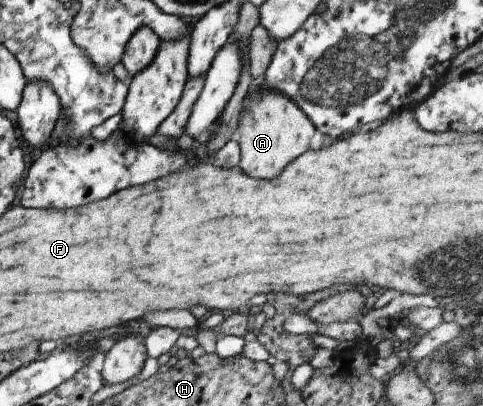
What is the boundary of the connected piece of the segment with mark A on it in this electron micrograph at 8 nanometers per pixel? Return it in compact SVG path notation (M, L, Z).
M253 84L246 95L239 119L239 131L235 138L241 148L240 167L247 171L247 175L255 179L271 179L279 175L291 161L299 158L310 149L311 139L315 135L316 129L313 123L307 119L303 111L287 95L281 95L279 91L273 89L259 89L259 84Z

